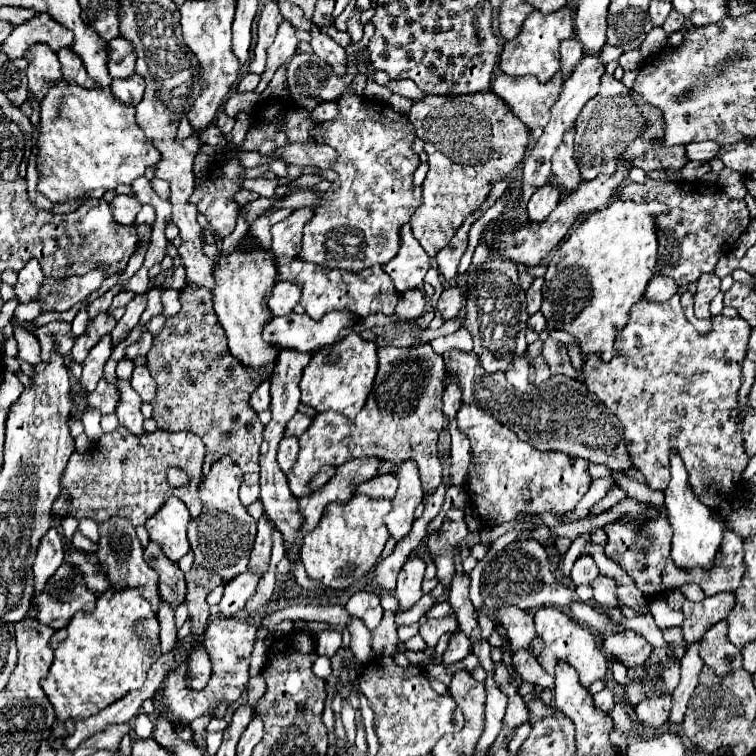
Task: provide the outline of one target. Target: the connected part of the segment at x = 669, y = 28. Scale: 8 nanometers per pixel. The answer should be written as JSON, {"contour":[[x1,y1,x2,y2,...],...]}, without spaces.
{"contour":[[671,10,671,14,667,16,667,20,665,20,665,24,663,24,663,30,665,30,667,34,671,34,671,32,681,30,683,24,685,24,685,16,679,14,677,10]]}

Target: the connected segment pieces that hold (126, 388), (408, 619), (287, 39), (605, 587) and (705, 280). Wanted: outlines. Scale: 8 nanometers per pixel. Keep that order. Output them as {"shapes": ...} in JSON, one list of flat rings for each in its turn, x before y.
{"shapes":[[[119,380,117,388,119,388,119,404,115,414,119,418,119,424,125,426,135,436,143,434,143,414,139,410,141,408,139,394,125,380]],[[424,594,423,598,411,608,411,610,407,610,407,612,399,612,397,616,395,616,395,622,397,622,397,626,403,626,403,624,415,624,415,622,419,622,419,618,431,608,435,604,435,598,429,594]],[[283,20,279,30,277,30,275,42,267,48,267,68,265,68,263,76,261,76,259,86,255,88,257,94,261,94,267,88,267,84,271,82,273,74,277,72,277,68,281,64,285,64,297,52,297,44,299,44,299,40,295,36,295,28,287,20]],[[597,576,593,582,591,582,591,588,593,588,593,600,603,604,603,606,617,606,617,598,615,598,615,582,611,582,611,578,605,578,605,576]],[[703,274,697,282,697,292,695,292,695,316,697,318,711,318,709,304,715,298,717,288,715,288,715,274]]]}

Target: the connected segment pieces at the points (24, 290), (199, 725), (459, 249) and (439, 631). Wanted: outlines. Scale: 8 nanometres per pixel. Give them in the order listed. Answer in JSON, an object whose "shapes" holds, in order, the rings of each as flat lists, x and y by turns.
{"shapes":[[[31,258,25,268,19,272,19,278,17,278,17,284,13,286,15,290,15,296,21,304,27,304,27,302,33,302,39,294,39,286,43,282,43,272,41,272,41,266,35,258]],[[208,714,206,716,193,720,193,722,189,724,189,726,192,727,193,732,193,739,191,742,196,743,199,738,205,735,206,727,209,724,210,720,211,714]],[[469,216,469,218,465,220,465,224,457,230,457,234,455,234,453,240,449,242,449,246,445,246,445,248,435,256,437,266,439,266,439,272,443,274,443,278,445,278,447,282,457,274,457,264,459,264,465,248,467,248,467,232,469,232,471,224,473,224,473,216]],[[445,616,445,618,433,618,433,620,427,620,419,634,423,636,423,640,427,642,427,646,437,646,437,640,445,634,445,632,457,632,459,630,459,624,457,624,457,618,455,616]]]}

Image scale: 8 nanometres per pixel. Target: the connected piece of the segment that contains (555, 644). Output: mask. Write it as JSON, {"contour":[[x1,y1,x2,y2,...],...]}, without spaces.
{"contour":[[541,608,539,614,535,614,535,624,537,624,537,634,543,638,545,642,545,650,541,652,541,656,537,658,537,662,543,666,545,672,549,674,555,674,555,662,563,660,567,664,571,664,577,674,579,674,579,680,581,684,587,688,591,682,599,680,599,678,605,678,607,674,607,660,601,652,601,648,597,646,597,642,593,640,591,632,581,626,579,622,575,622,573,618,569,618,567,614,563,614,561,610,555,610,555,608]]}

